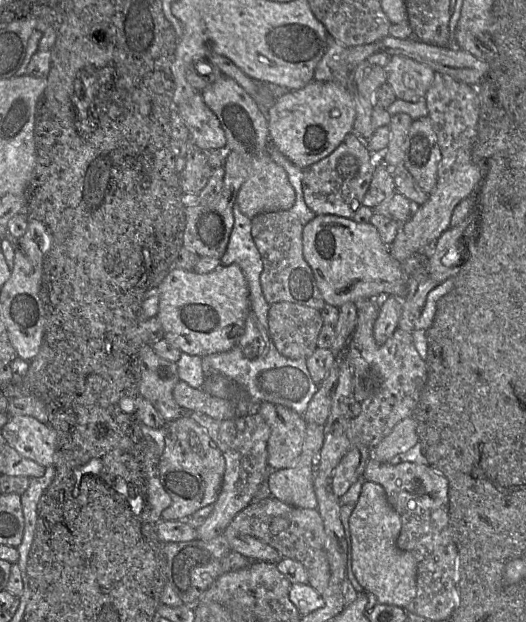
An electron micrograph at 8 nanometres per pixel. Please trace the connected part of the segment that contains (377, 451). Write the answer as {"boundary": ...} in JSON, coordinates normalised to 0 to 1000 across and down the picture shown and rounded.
{"boundary":[[[776,670],[759,678],[709,723],[705,735],[721,743],[741,743],[753,732],[774,727],[797,711],[793,678]]]}

